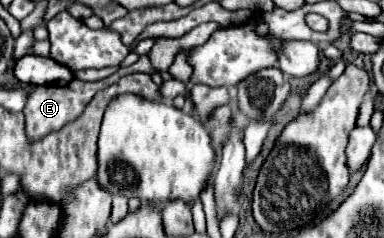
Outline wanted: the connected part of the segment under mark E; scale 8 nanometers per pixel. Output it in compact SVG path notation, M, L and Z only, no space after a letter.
M148 54L140 56L140 60L134 62L132 66L120 68L116 74L112 74L112 76L108 76L108 78L104 78L104 80L98 80L98 82L72 80L66 88L62 88L62 86L36 86L36 88L30 92L30 98L28 98L28 104L26 104L26 124L28 124L26 128L28 128L28 136L30 136L32 140L36 140L36 138L46 136L48 132L60 130L64 124L76 120L76 118L82 114L84 106L94 98L94 94L96 94L98 90L104 90L104 88L108 88L110 84L118 82L122 76L134 74L134 72L144 72L144 74L154 74L154 72L156 72L156 68L152 66Z

